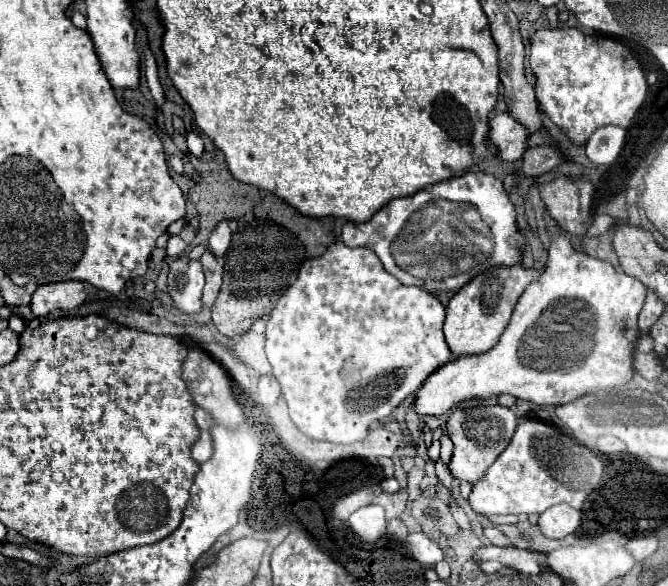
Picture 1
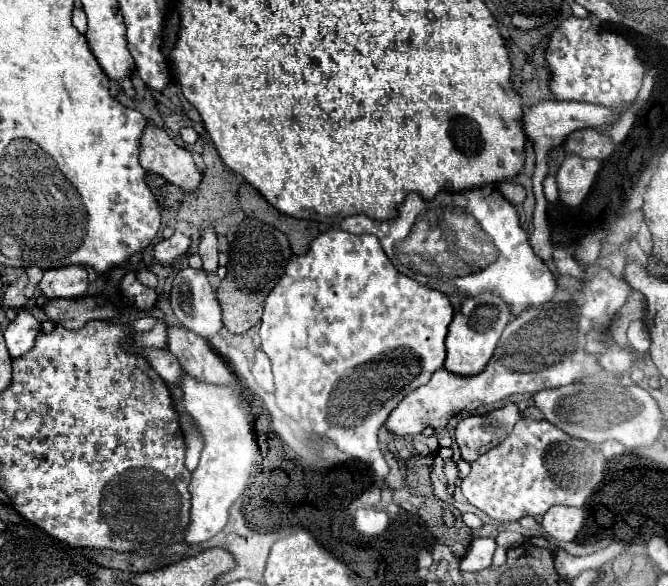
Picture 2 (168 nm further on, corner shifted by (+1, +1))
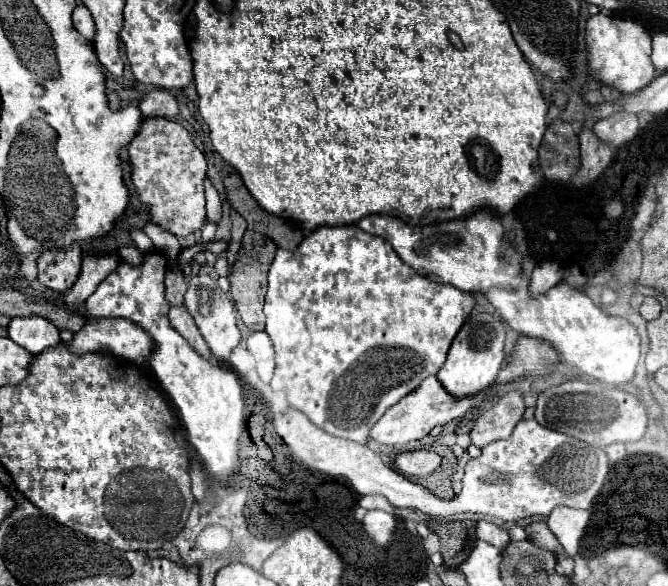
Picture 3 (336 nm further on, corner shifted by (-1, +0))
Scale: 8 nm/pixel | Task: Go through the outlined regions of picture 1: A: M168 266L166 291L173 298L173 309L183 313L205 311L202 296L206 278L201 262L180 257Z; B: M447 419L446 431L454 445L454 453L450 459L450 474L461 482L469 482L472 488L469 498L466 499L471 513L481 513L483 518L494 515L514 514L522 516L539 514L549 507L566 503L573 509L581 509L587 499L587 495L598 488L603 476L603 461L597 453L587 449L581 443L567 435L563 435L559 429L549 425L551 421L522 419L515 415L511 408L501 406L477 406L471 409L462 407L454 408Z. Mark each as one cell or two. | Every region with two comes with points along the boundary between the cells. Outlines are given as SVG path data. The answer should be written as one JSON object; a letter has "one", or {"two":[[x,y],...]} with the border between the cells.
{"A":"one","B":{"two":[[521,419],[517,423],[505,448],[472,484]]}}

